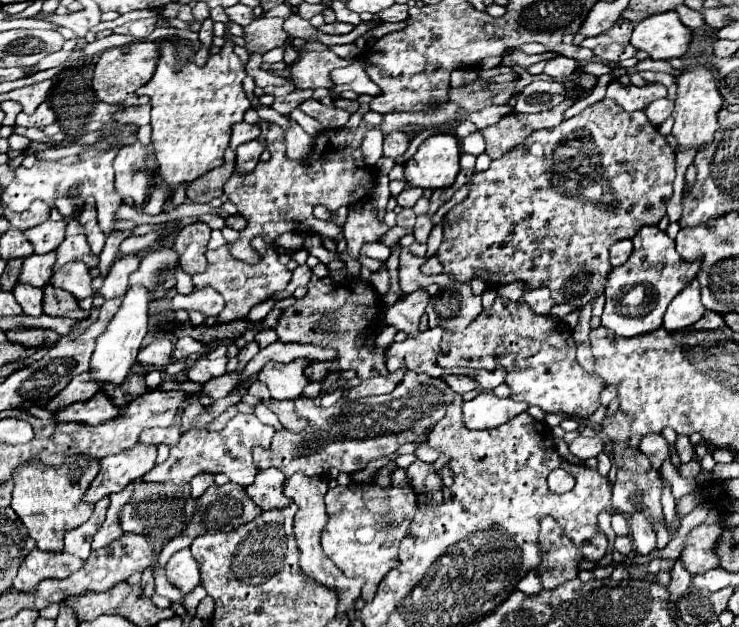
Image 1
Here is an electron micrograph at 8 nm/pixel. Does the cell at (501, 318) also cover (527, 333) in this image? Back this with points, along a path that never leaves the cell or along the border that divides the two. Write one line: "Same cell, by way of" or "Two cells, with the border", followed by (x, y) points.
Same cell, by way of (513, 325)

